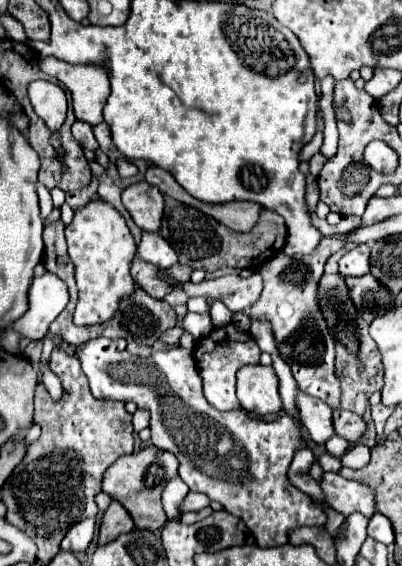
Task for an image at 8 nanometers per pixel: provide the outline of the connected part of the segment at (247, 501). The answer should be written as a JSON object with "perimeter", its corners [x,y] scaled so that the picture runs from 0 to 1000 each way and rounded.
{"perimeter":[[[246,595],[216,602],[192,620],[192,631],[206,659],[221,670],[231,701],[336,712],[346,723],[366,723],[376,730],[376,783],[391,793],[430,800],[445,811],[445,843],[470,857],[470,864],[510,871],[525,885],[545,885],[560,903],[595,913],[634,945],[644,966],[709,963],[714,942],[724,935],[754,928],[799,931],[813,920],[808,906],[789,892],[779,892],[774,878],[749,871],[714,850],[714,829],[724,822],[724,811],[754,790],[754,758],[734,737],[704,733],[679,744],[654,744],[624,740],[604,719],[575,726],[535,723],[525,712],[515,712],[505,698],[500,666],[475,617],[440,613],[425,620],[386,624],[376,631],[326,631],[316,620],[296,624],[286,617],[286,602]]]}

